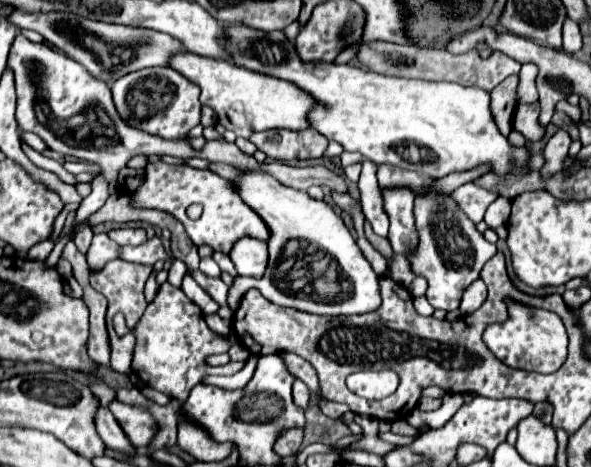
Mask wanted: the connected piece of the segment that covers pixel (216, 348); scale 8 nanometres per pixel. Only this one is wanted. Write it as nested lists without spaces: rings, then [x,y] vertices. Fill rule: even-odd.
[[[164,282],[158,288],[156,298],[148,304],[144,316],[134,326],[136,336],[132,372],[142,380],[142,384],[174,398],[180,406],[188,400],[190,390],[210,374],[226,374],[226,366],[208,366],[206,358],[212,354],[228,352],[236,342],[236,334],[216,334],[212,332],[202,316],[202,310],[176,286]]]

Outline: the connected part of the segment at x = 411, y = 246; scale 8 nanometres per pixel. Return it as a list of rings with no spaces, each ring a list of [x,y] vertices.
[[[392,188],[382,190],[382,194],[384,210],[390,221],[387,238],[396,254],[410,256],[418,246],[418,232],[414,222],[414,190]]]

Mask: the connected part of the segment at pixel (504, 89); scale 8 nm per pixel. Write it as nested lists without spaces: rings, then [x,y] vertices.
[[[518,74],[506,78],[494,88],[494,114],[504,114],[504,102],[514,102],[514,86],[518,86]]]

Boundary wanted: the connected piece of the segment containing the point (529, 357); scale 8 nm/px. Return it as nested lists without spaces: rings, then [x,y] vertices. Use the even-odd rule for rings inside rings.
[[[506,298],[506,304],[510,318],[502,324],[488,326],[484,332],[484,342],[488,344],[488,348],[512,368],[534,370],[544,374],[556,372],[566,360],[566,346],[568,346],[568,336],[560,316],[542,308],[526,306],[512,298]],[[514,312],[524,312],[524,314],[514,314]]]

